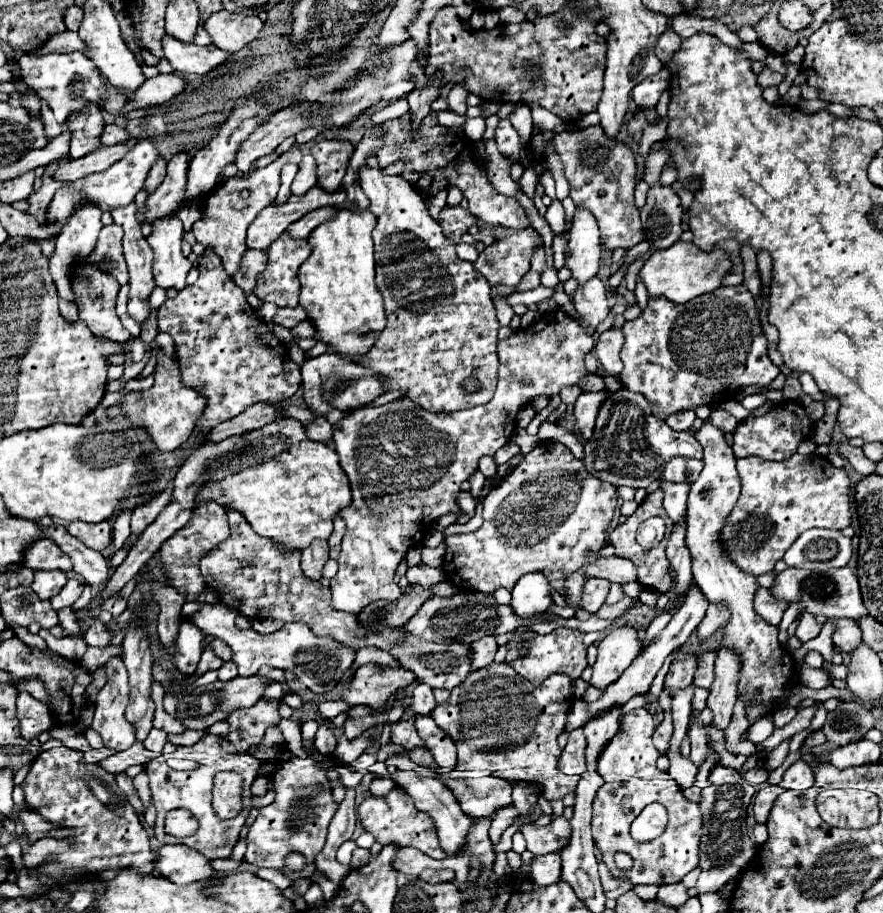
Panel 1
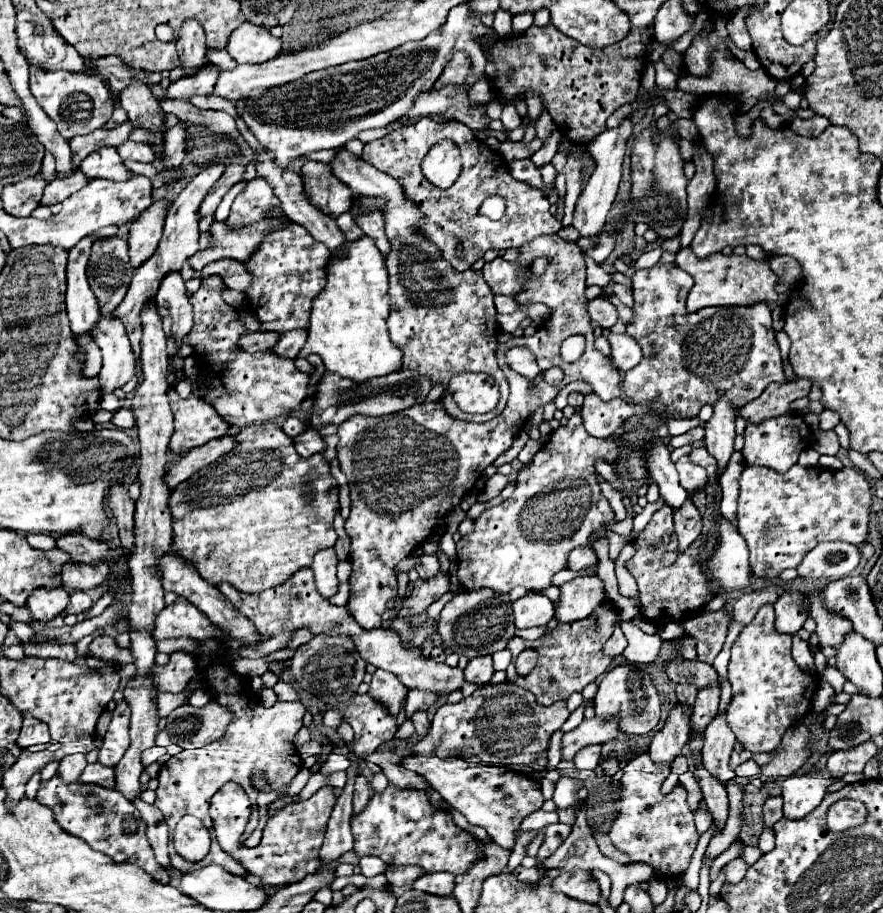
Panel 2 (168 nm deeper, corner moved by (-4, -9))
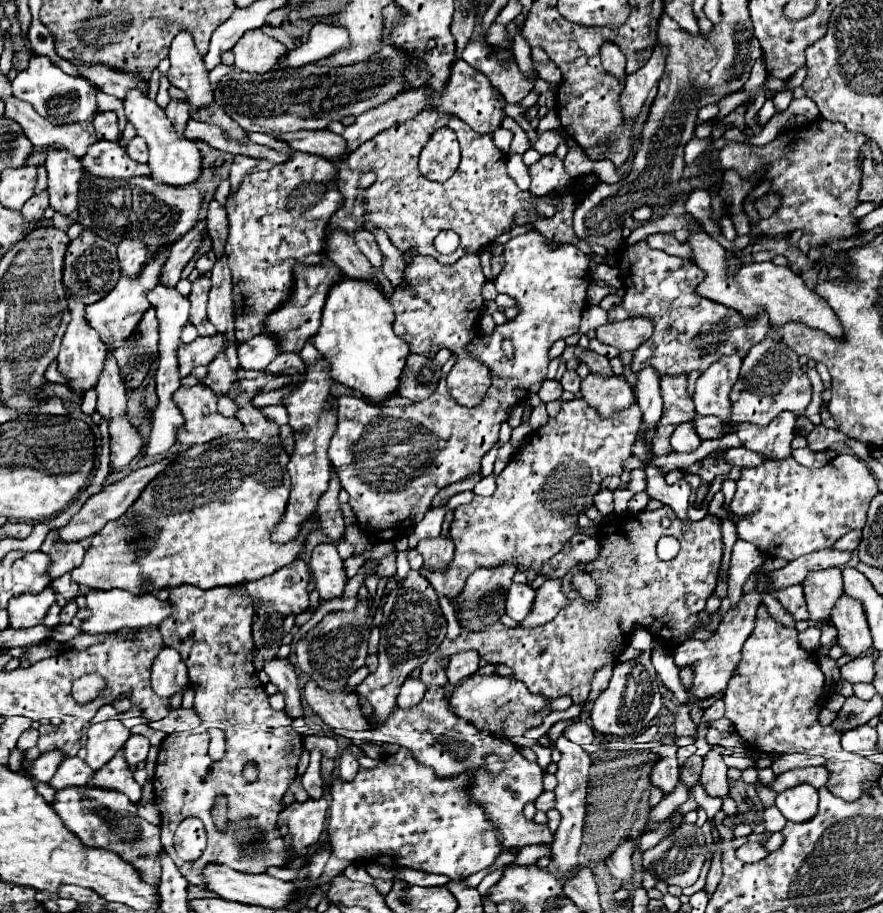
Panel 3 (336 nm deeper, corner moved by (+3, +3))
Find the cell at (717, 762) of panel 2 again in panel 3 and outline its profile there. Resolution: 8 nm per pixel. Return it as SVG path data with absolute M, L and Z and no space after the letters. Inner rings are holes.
M712 748L706 754L704 760L704 768L702 768L702 776L700 776L700 784L706 790L708 796L714 798L726 798L728 796L728 778L726 778L726 764L722 760L724 748Z

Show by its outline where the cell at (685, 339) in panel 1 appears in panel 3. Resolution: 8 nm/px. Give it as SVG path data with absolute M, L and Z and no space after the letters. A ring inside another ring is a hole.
M644 240L622 248L620 254L620 272L628 274L624 278L626 294L622 306L630 316L646 316L656 324L654 336L634 350L634 372L644 366L654 366L658 374L690 374L692 370L704 372L722 356L736 352L746 356L754 344L768 336L770 326L764 312L758 314L754 322L748 322L736 310L702 298L696 288L704 274L692 260L654 250Z

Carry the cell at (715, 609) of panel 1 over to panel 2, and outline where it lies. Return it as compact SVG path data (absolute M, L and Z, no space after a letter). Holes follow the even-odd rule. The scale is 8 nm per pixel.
M763 588L757 592L749 592L743 594L739 600L735 600L733 604L733 612L731 612L731 620L737 620L741 624L749 624L753 620L753 616L757 614L757 610L763 604L773 604L777 600L777 596L781 596L783 588Z

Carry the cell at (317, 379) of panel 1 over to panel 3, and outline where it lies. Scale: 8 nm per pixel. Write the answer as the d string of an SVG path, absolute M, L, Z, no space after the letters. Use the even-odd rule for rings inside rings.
M410 354L406 368L402 372L398 396L410 398L412 402L426 400L430 394L434 394L438 382L440 382L440 366L434 364L430 356Z

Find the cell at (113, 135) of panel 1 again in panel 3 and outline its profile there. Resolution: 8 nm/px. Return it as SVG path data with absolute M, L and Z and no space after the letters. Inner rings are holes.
M136 136L136 138L126 146L126 152L128 152L128 156L130 156L132 160L136 160L136 162L148 162L148 146L146 146L146 142L144 142L140 136Z

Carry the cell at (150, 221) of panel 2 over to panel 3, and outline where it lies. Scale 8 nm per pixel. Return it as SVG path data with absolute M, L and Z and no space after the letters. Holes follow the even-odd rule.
M122 240L118 244L118 260L120 260L120 274L122 276L138 278L146 258L148 258L146 246L140 240Z

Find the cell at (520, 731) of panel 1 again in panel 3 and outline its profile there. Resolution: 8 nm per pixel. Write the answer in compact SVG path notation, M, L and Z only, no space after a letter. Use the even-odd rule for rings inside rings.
M470 676L466 682L462 682L452 698L450 708L456 712L456 716L472 722L478 730L490 732L498 738L512 738L522 736L528 728L538 726L544 716L550 712L550 706L546 704L544 696L532 694L520 680L516 678L504 678L504 676Z

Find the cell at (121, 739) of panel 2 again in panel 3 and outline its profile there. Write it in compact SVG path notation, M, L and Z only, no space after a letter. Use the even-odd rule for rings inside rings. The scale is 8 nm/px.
M108 720L90 726L86 740L86 748L88 748L86 764L94 772L100 770L106 762L110 762L110 758L114 758L118 750L122 750L128 738L130 738L130 730L122 726L120 720Z

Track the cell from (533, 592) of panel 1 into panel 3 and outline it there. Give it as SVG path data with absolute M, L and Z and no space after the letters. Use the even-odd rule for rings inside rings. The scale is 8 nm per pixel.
M512 584L506 594L506 614L520 622L528 616L532 604L534 604L536 592L528 584Z

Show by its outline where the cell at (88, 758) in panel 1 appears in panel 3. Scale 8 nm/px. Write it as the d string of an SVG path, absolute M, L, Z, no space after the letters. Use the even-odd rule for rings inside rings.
M52 750L52 752L44 752L40 758L36 760L22 760L22 770L26 774L32 776L34 782L50 782L50 778L54 776L54 770L58 770L58 762L62 762L62 752L60 750Z

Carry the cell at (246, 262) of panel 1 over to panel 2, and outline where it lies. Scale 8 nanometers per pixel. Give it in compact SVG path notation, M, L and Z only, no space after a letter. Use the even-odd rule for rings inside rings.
M217 260L217 262L209 262L203 270L201 270L201 278L205 276L213 276L213 274L219 274L225 282L227 288L231 290L241 290L245 292L249 288L249 282L253 282L253 276L245 270L243 262L237 262L237 260Z

